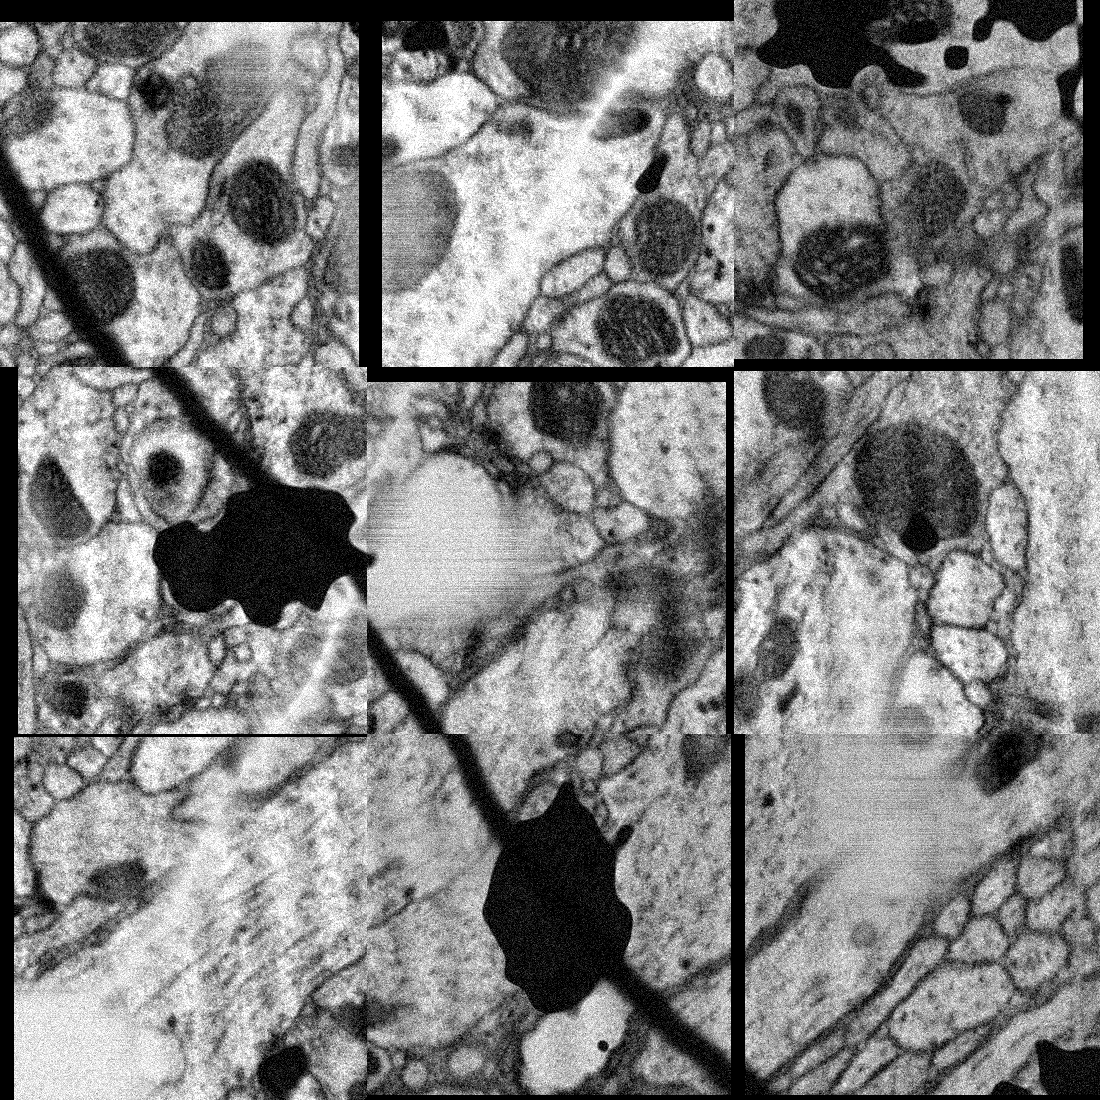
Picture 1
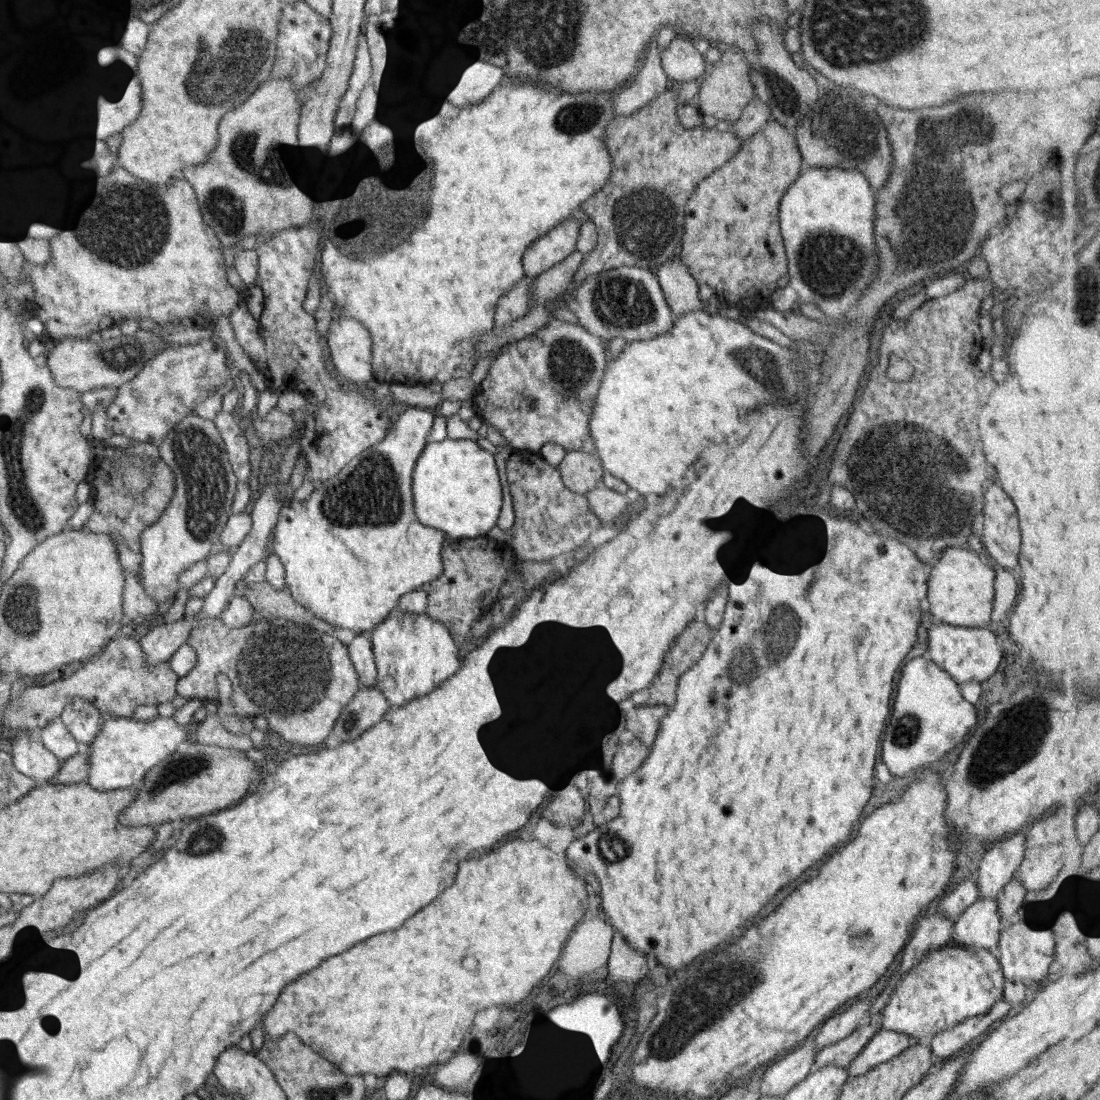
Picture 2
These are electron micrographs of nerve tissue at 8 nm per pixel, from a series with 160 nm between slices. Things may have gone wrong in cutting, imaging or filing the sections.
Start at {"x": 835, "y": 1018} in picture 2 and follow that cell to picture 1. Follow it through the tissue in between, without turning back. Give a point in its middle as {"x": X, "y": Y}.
{"x": 813, "y": 1056}

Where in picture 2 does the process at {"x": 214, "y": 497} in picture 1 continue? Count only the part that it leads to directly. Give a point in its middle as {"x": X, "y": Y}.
{"x": 116, "y": 512}

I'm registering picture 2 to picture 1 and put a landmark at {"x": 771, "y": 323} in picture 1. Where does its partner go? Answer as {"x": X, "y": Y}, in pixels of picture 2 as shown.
{"x": 788, "y": 337}

